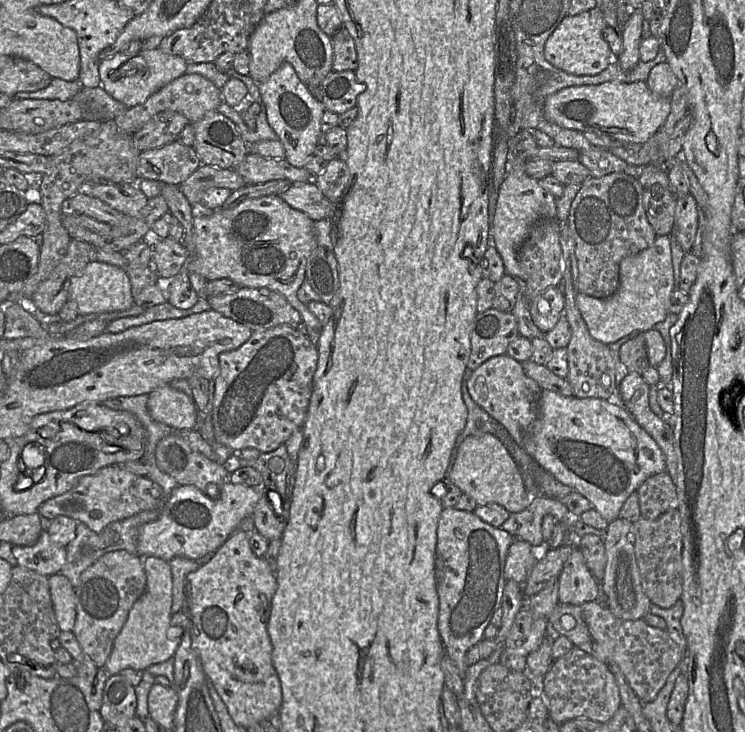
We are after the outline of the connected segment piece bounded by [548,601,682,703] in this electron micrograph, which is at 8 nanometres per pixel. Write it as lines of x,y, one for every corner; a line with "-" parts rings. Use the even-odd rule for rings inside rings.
602,601
577,605
558,603
549,615
548,622
550,630
556,635
566,636
574,646
607,665
618,665
642,703
648,703
657,697
670,673
682,659
680,647
667,630
653,627
643,618
618,618

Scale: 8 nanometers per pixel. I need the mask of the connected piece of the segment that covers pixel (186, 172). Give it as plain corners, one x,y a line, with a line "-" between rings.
173,141
140,152
138,180
152,179
163,184
180,185
202,164
193,146

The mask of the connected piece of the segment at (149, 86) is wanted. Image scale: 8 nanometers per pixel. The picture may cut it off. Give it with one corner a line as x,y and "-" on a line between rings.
159,48
140,50
134,54
117,52
99,63
101,86
127,107
144,103
156,91
185,74
186,69
187,62
182,57
165,53

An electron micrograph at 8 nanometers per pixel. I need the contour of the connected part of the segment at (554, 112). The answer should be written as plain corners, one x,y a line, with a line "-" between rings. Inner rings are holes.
644,81
572,86
549,95
543,105
545,118
560,127
603,133
629,143
648,141
665,123
670,110
670,99
654,94

